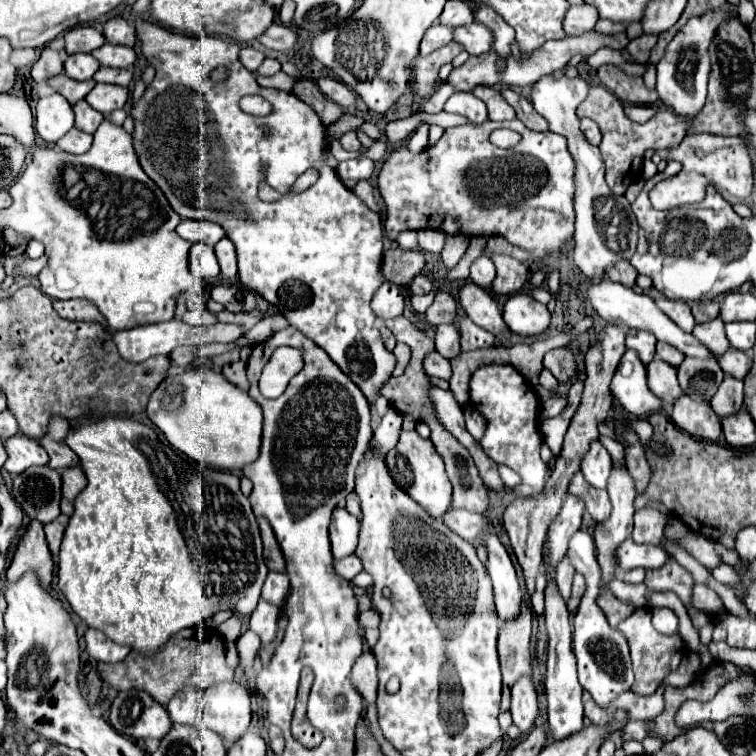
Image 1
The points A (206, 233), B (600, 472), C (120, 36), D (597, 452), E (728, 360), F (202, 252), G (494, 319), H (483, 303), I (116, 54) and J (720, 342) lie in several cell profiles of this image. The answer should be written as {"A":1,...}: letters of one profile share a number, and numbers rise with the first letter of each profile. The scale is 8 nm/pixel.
{"A":1,"B":2,"C":3,"D":2,"E":4,"F":5,"G":6,"H":6,"I":7,"J":8}

